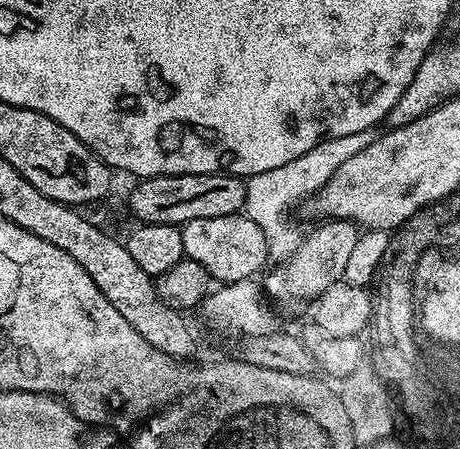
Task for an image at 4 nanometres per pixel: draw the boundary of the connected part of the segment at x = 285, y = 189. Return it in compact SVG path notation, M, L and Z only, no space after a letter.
M370 131L327 137L312 149L308 149L308 153L296 157L296 161L288 161L267 171L251 174L246 184L246 207L255 212L286 211L289 207L304 202L309 195L310 198L317 196L318 191L332 177L332 173L336 173L336 169L340 169L340 165L348 157L352 157L352 153L360 153L360 149L370 144L371 138Z

